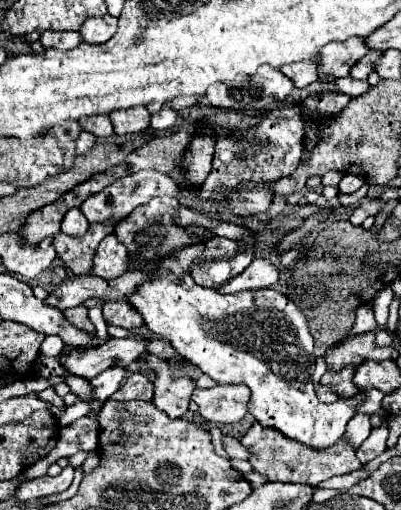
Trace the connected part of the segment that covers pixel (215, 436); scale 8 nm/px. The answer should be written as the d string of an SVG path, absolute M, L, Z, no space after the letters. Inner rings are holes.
M214 427L209 430L212 437L212 444L214 446L215 452L226 459L230 459L230 456L226 453L223 443L222 443L222 433L220 429Z

